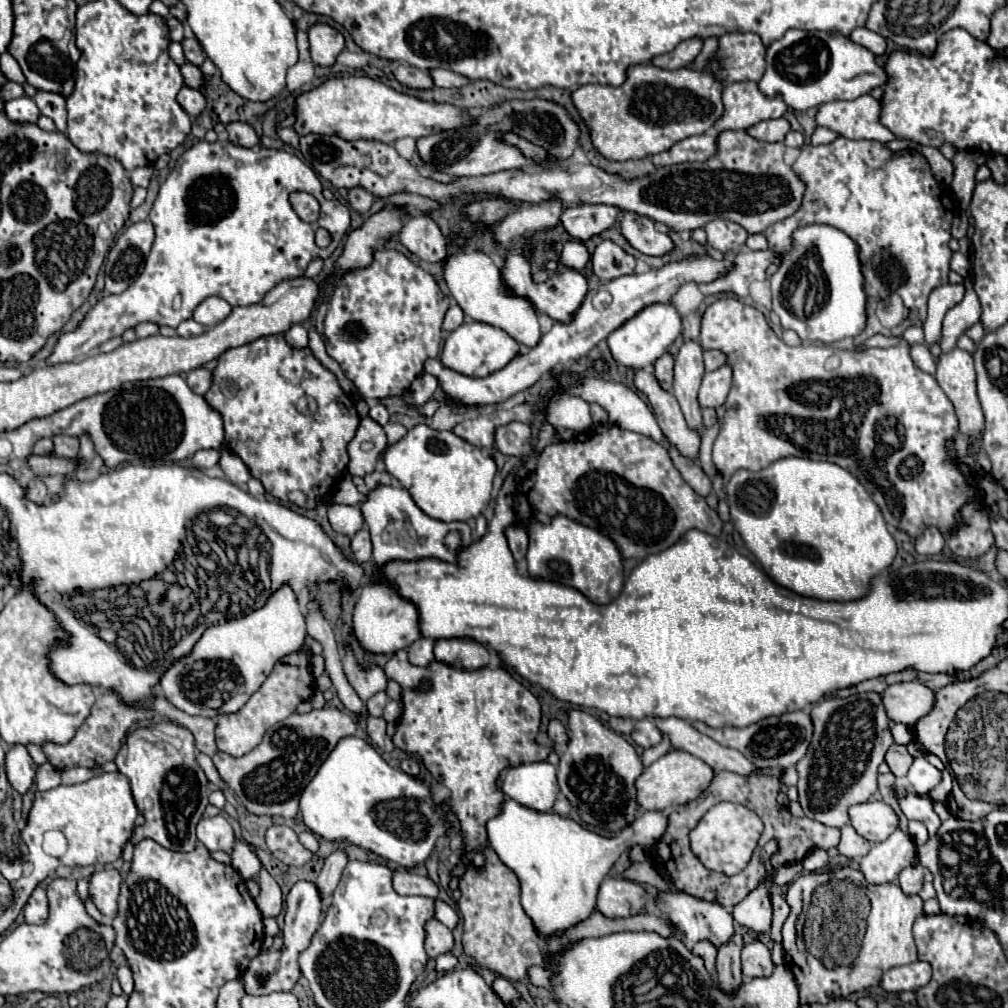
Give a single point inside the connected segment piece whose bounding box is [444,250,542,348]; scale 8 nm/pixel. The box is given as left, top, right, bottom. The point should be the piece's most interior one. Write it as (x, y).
(472, 278)

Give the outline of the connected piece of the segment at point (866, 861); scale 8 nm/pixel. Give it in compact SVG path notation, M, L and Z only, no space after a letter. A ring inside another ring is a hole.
M896 830L860 860L860 870L868 882L888 884L896 882L898 874L906 866L912 866L916 858L918 852L912 838L902 830Z

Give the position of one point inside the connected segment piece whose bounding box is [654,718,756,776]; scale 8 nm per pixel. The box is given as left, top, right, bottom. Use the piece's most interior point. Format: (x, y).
(682, 736)

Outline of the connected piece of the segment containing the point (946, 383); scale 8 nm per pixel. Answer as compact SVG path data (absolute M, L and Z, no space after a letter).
M954 348L948 354L940 354L938 360L938 372L936 372L936 382L948 396L948 400L954 406L956 418L958 418L958 432L966 434L970 438L970 444L982 434L984 430L984 416L982 416L982 406L978 404L978 394L976 394L976 372L974 372L974 360L968 352Z

